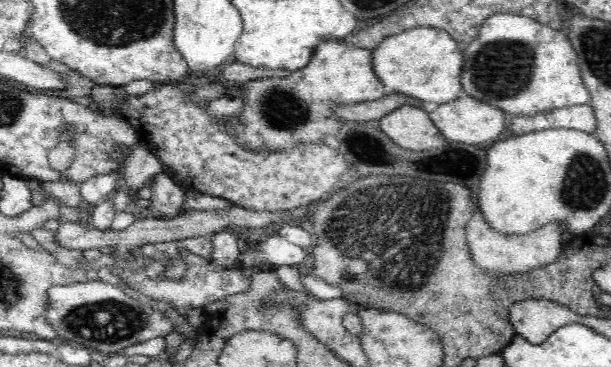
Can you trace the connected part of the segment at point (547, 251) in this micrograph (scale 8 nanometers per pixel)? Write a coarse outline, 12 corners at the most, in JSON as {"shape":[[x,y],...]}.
{"shape":[[476,209],[466,226],[473,262],[491,275],[558,259],[562,223],[527,235],[495,231]]}

